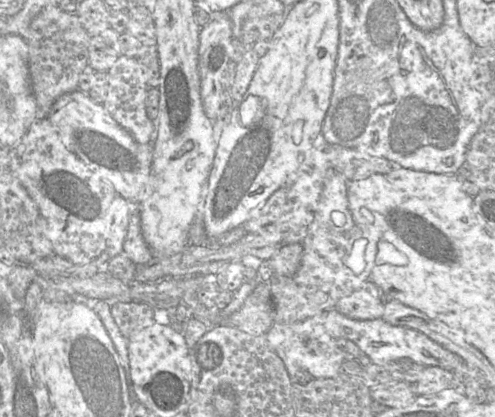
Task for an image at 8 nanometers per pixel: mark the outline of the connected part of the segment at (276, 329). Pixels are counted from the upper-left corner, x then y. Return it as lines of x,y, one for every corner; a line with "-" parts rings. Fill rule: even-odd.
336,309
326,310
316,316
290,324
274,322
265,334
266,340
275,353
282,359
291,379
302,368
302,354
309,340
329,336
353,341
372,363
384,365
389,362
408,358
423,366
435,366
453,371
462,361
457,355
431,340
420,331
394,326
382,319
357,320
349,318

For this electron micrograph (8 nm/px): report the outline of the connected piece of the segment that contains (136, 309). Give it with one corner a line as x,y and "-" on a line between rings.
109,302
111,314
122,335
128,339
138,330
154,323
154,308
143,302

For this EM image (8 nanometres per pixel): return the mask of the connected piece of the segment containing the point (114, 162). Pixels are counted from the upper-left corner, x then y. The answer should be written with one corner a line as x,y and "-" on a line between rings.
76,89
60,96
47,118
58,130
65,146
108,181
117,195
140,203
151,174
153,145
141,145
104,108

